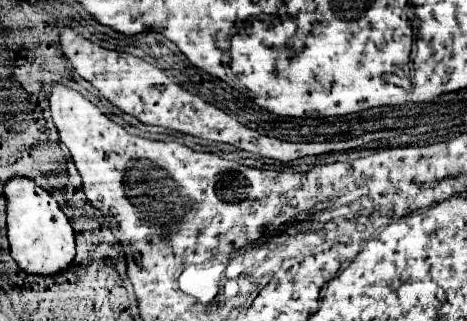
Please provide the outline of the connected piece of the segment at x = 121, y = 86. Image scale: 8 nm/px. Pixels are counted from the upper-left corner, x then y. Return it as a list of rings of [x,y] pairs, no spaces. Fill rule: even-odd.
[[[61,26],[59,36],[61,36],[61,48],[63,48],[65,56],[69,58],[69,62],[73,64],[75,72],[81,78],[89,80],[101,92],[101,96],[105,96],[121,112],[127,112],[145,124],[163,126],[163,128],[199,136],[205,140],[217,140],[217,142],[227,140],[229,144],[235,144],[237,148],[247,150],[247,152],[253,152],[255,156],[275,158],[281,162],[291,162],[291,160],[297,160],[297,158],[309,154],[305,144],[283,142],[283,140],[277,140],[271,136],[263,136],[263,134],[239,124],[235,118],[231,118],[223,110],[215,108],[213,104],[203,102],[199,96],[183,90],[177,84],[168,84],[168,77],[167,84],[165,84],[165,74],[161,74],[159,68],[147,64],[143,58],[125,54],[119,50],[101,48],[95,42],[83,38],[81,34],[75,34],[73,28],[67,28],[67,26]]]

